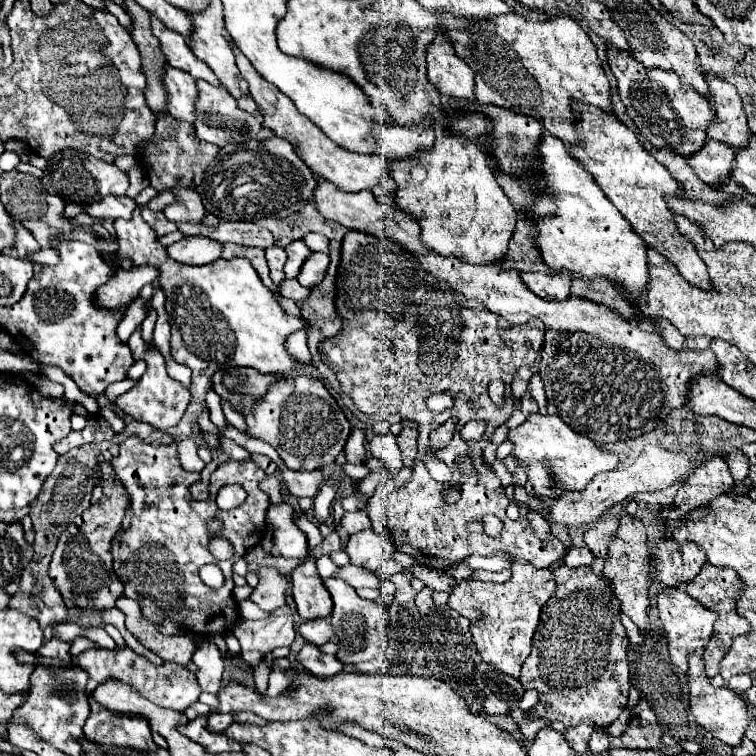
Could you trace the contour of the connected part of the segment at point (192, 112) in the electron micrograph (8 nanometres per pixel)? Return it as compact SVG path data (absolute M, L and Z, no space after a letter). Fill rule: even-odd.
M168 66L164 84L168 84L168 110L176 120L194 124L196 122L196 102L198 102L198 88L196 80L180 72L172 66Z

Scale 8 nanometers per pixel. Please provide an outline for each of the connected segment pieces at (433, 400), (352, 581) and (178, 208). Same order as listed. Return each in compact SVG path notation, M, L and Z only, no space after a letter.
M438 394L438 396L430 396L428 398L428 408L434 412L442 412L446 408L452 408L452 396L448 394Z
M354 564L340 568L340 572L336 576L342 578L342 580L346 580L352 588L362 588L362 586L380 588L380 584L382 584L382 578L376 572L366 570L362 566L354 566Z
M172 190L176 194L176 204L168 206L164 210L164 216L170 222L190 222L190 224L202 224L206 216L206 208L202 204L202 198L196 190Z

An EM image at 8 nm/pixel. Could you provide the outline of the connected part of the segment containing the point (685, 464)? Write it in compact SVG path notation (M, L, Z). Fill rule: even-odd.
M648 446L644 448L642 456L628 468L616 468L612 472L602 472L594 476L588 482L588 488L582 492L564 492L558 500L552 502L552 506L546 512L548 522L558 522L562 526L582 526L596 522L606 510L610 510L616 502L622 502L626 496L632 496L636 492L652 492L652 490L662 490L664 486L674 484L676 480L684 478L690 468L690 460L696 450L686 450L686 452L670 452L660 446Z

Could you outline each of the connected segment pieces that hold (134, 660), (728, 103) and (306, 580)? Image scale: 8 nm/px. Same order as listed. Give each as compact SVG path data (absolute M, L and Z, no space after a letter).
M124 644L122 646L116 646L112 656L118 654L118 658L114 658L112 664L106 666L94 666L94 670L88 672L88 684L86 684L86 694L90 694L96 684L102 684L106 678L118 678L118 680L124 680L128 684L132 684L142 696L146 696L148 700L156 705L172 710L186 710L190 704L194 704L198 700L198 696L202 694L202 688L198 684L198 678L194 678L194 674L180 666L180 664L174 664L174 662L164 662L162 666L156 666L154 662L150 662L148 658L144 658L142 654L136 654L132 648L128 648Z
M712 74L706 76L710 92L714 94L714 110L718 116L718 124L708 130L708 136L734 150L746 148L752 138L752 130L748 128L746 112L736 88Z
M308 552L308 556L292 570L292 596L296 602L296 610L302 620L326 618L332 612L332 598L322 584L322 578L316 570L316 558Z

